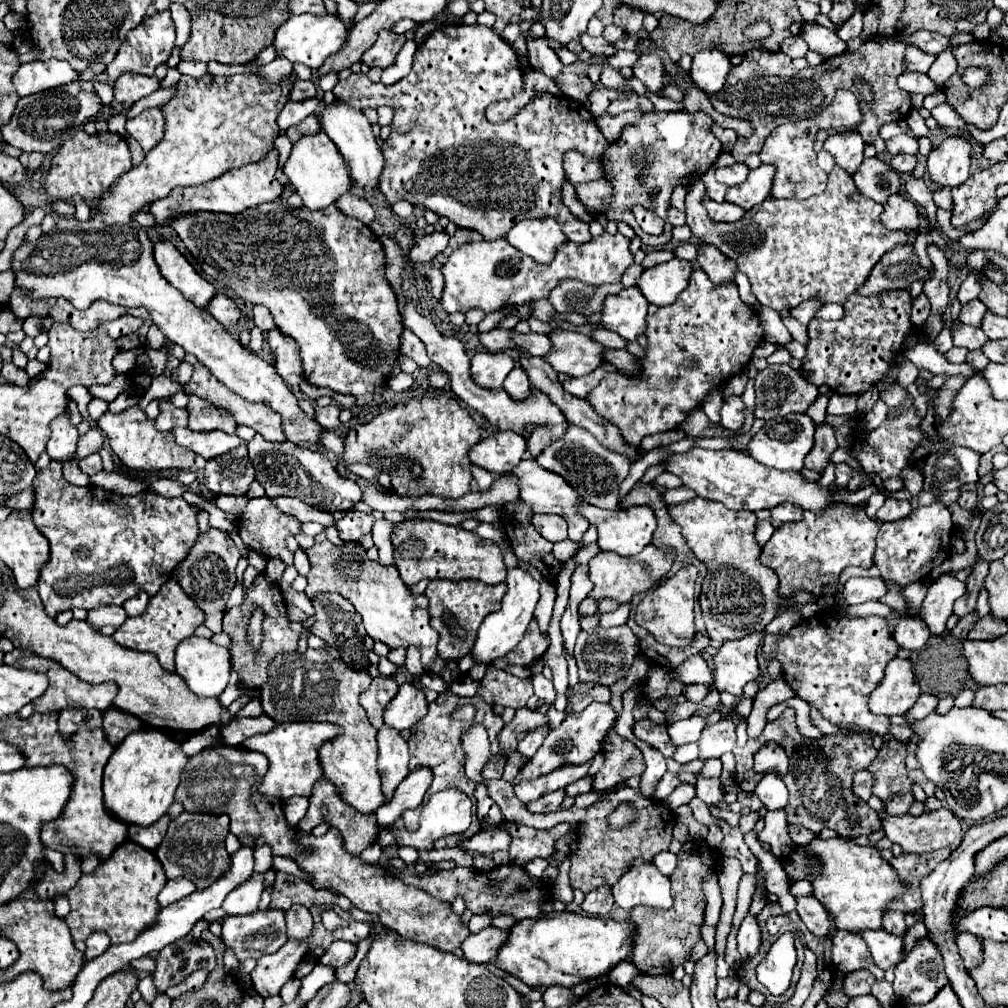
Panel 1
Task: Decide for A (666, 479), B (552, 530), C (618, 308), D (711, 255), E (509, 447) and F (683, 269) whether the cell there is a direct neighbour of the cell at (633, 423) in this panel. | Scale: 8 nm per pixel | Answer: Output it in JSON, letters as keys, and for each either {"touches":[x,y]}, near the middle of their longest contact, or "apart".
{"A":"apart","B":"apart","C":{"touches":[647,324]},"D":{"touches":[711,279]},"E":"apart","F":{"touches":[680,291]}}

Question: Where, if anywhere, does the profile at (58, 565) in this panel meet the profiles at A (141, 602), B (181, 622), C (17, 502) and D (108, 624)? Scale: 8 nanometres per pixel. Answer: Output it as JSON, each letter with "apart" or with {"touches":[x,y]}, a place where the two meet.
{"A":{"touches":[137,593]},"B":{"touches":[161,586]},"C":{"touches":[33,499]},"D":{"touches":[105,604]}}

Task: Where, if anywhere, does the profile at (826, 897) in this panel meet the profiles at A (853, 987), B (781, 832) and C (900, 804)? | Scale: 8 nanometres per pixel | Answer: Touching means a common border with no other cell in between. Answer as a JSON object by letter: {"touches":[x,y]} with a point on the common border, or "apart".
{"A":"apart","B":{"touches":[790,853]},"C":"apart"}

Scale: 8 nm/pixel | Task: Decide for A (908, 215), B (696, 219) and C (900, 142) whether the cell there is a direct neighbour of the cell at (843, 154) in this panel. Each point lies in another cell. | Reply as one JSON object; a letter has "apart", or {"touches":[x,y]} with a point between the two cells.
{"A":"apart","B":{"touches":[843,169]},"C":"apart"}

